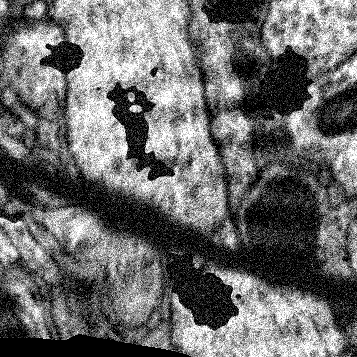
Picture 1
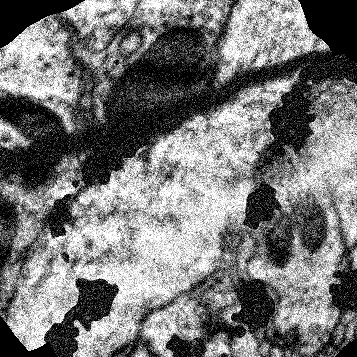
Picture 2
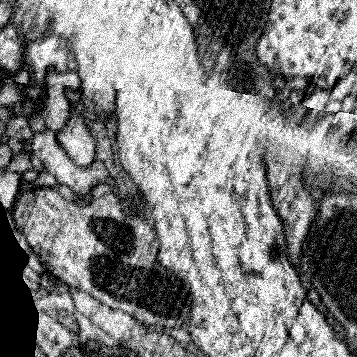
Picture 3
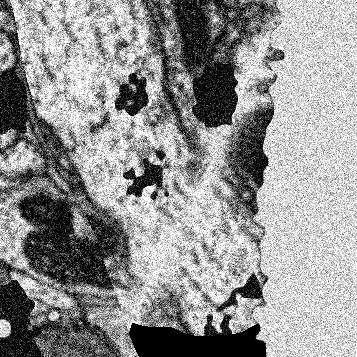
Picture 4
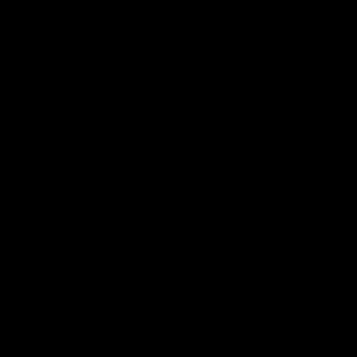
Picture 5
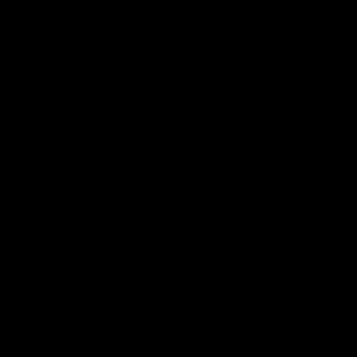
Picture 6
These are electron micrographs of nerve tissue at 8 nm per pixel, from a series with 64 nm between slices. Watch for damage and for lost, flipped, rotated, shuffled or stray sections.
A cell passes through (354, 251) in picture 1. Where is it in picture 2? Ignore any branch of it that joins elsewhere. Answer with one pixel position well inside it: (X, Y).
(99, 6)

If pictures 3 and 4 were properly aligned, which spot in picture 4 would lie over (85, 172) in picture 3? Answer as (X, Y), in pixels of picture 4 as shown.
(11, 158)

